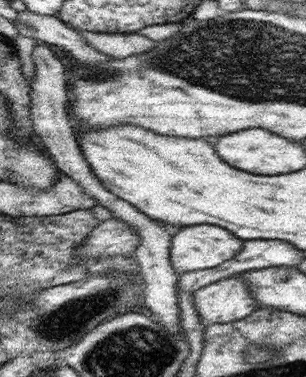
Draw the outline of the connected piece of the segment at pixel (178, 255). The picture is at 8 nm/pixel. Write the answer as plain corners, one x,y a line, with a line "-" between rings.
184,225
172,237
171,264
179,276
190,271
218,267
224,261
238,255
243,248
243,239
234,237
230,231
226,231
226,229
218,227
218,225

